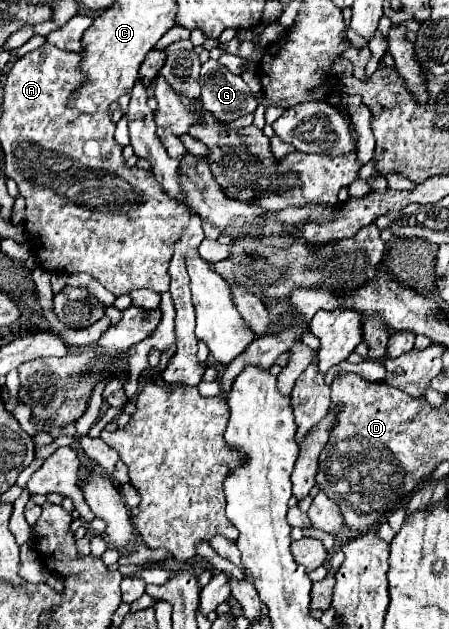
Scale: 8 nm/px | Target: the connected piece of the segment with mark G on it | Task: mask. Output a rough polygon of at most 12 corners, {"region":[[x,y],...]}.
{"region":[[220,61],[202,63],[200,99],[224,123],[256,111],[256,95]]}

